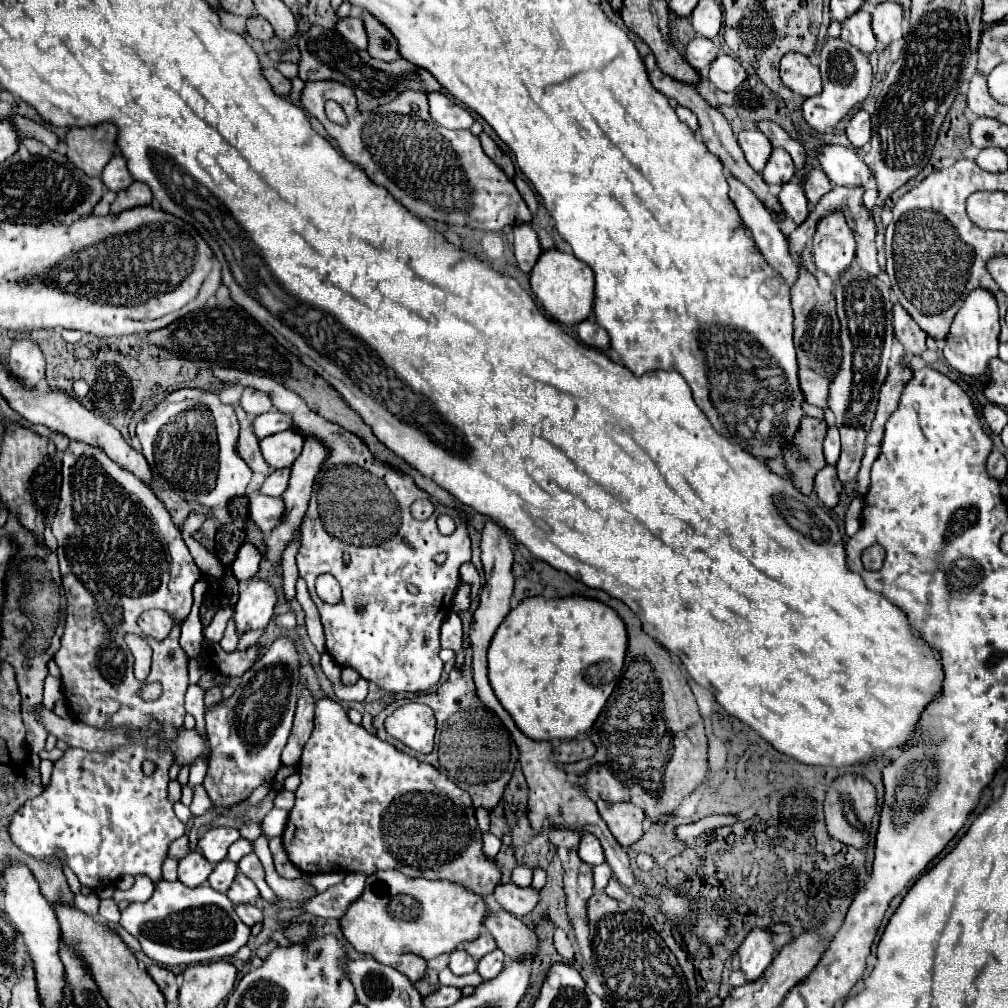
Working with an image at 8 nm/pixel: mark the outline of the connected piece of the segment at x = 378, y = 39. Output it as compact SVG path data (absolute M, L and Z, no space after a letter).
M364 13L364 27L366 27L368 37L370 37L368 53L374 59L380 59L380 61L400 59L400 53L398 53L398 47L394 43L392 33L380 21L376 21L370 13Z

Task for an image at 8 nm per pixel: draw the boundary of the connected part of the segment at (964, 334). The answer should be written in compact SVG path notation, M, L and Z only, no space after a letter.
M974 289L966 299L960 311L956 313L950 333L946 337L944 357L946 361L968 377L978 377L988 369L988 361L998 355L998 333L1000 333L1000 317L998 317L998 303L992 291L988 289Z

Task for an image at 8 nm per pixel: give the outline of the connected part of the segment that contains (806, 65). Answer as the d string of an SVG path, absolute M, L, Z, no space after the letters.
M788 53L780 61L780 77L786 87L802 97L812 97L822 91L820 71L810 63L806 55Z

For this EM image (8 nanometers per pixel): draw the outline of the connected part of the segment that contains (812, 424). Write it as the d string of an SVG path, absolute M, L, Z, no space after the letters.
M806 417L792 447L784 451L786 469L790 471L796 489L800 489L804 495L812 493L816 473L826 467L826 459L822 455L824 435L826 423L814 417Z

